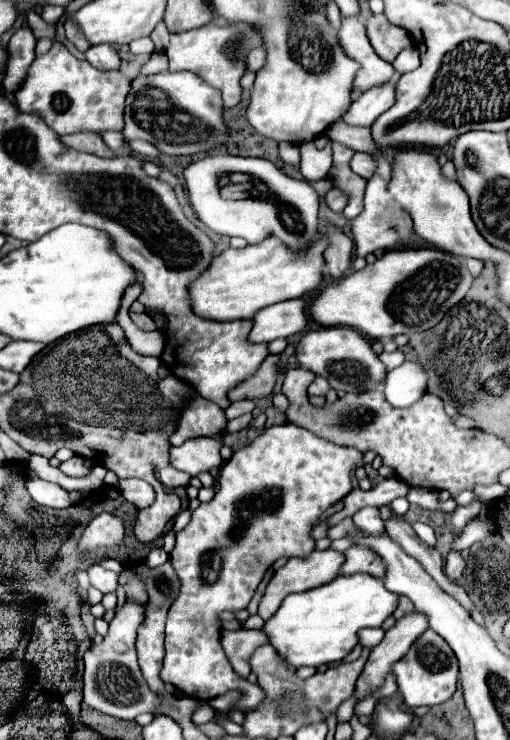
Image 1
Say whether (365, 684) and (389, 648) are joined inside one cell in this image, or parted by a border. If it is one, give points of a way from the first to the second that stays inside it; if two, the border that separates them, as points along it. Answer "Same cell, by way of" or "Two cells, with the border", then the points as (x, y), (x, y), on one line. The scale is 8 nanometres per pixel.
Same cell, by way of (381, 666)

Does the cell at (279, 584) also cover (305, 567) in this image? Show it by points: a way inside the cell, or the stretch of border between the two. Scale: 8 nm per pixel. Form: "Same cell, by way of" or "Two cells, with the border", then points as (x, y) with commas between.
Same cell, by way of (290, 574)

